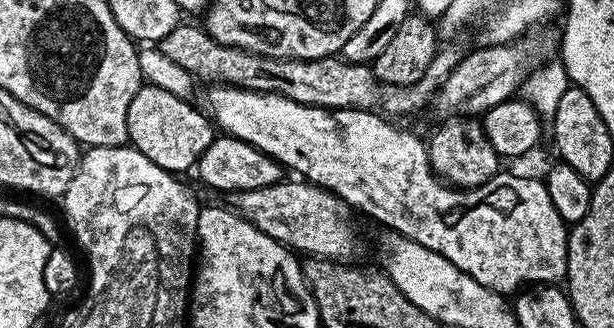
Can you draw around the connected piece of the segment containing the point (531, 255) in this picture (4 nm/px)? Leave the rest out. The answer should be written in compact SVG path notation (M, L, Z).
M214 84L207 90L207 111L221 133L250 142L250 146L279 160L285 169L293 168L293 173L307 183L327 188L357 213L365 212L385 224L385 229L400 232L426 246L426 250L442 254L458 270L470 274L474 282L482 282L495 292L516 294L523 284L556 286L567 277L570 228L554 210L543 179L515 176L504 170L477 188L453 188L432 172L425 141L399 128L396 122L389 122L381 113L361 108L313 108L278 94L229 88L227 84Z

